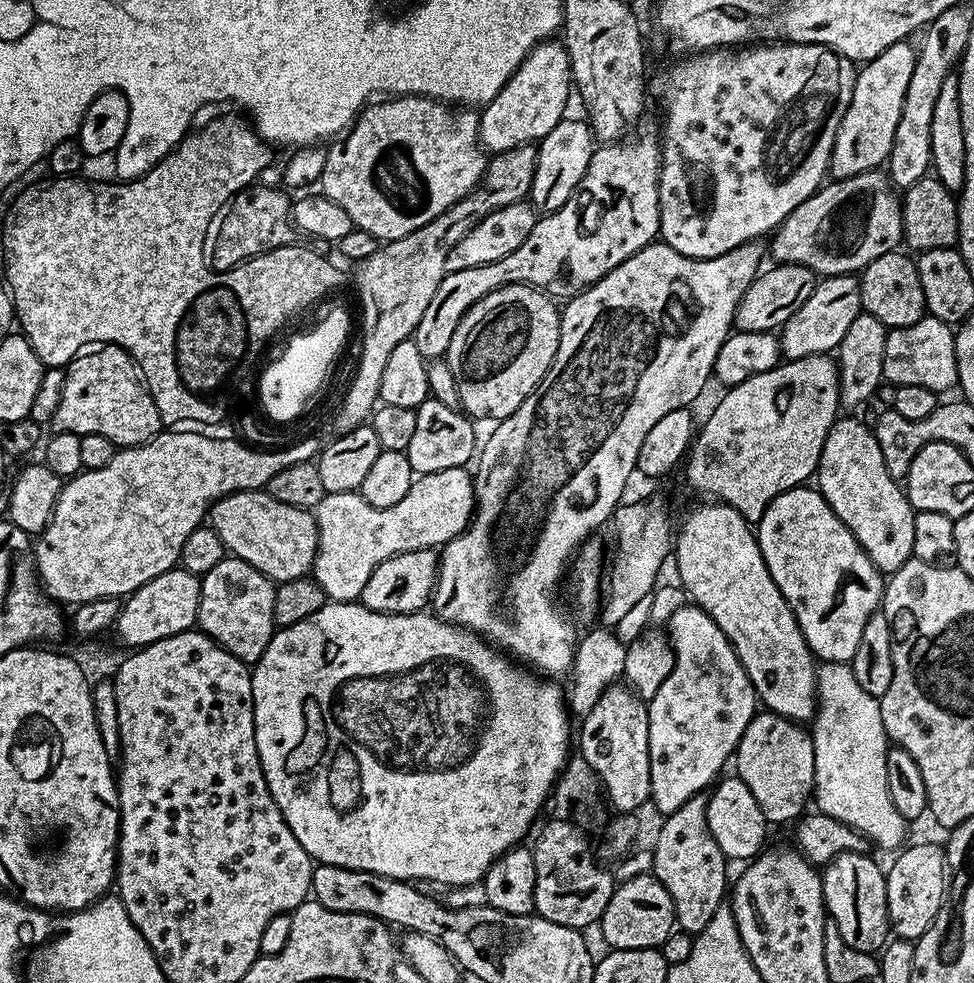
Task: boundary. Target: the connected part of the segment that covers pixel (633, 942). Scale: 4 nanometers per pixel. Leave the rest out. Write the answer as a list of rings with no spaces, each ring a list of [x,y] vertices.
[[[652,874],[630,878],[624,883],[617,883],[612,889],[612,897],[602,914],[598,931],[604,935],[609,949],[625,948],[638,950],[639,948],[660,948],[666,938],[674,931],[676,915],[674,902]]]

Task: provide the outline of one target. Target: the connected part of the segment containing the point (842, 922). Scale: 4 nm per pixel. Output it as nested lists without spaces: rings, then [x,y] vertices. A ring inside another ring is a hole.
[[[863,852],[838,854],[823,869],[822,879],[824,881],[824,907],[831,923],[835,924],[838,934],[842,934],[842,942],[846,942],[846,946],[854,946],[854,950],[876,954],[888,943],[890,929],[886,910],[886,872],[883,867],[879,868],[870,857],[871,855]]]

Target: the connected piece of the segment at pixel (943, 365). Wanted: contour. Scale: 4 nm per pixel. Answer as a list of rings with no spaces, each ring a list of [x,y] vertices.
[[[926,314],[914,322],[914,326],[891,329],[884,347],[884,380],[892,386],[926,386],[926,390],[934,390],[938,394],[955,389],[958,384],[958,358],[953,325]]]

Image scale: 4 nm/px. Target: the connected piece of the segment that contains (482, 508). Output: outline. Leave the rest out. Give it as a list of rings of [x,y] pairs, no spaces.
[[[653,242],[635,252],[630,258],[626,258],[626,262],[614,266],[610,274],[606,274],[598,282],[594,282],[589,288],[585,288],[565,303],[568,305],[560,312],[560,341],[558,350],[554,354],[554,362],[540,379],[540,385],[522,402],[522,406],[518,406],[514,414],[499,421],[493,427],[496,429],[489,434],[488,441],[485,444],[483,441],[479,449],[480,465],[474,468],[476,510],[472,521],[468,524],[468,529],[458,534],[458,538],[454,538],[449,544],[443,545],[439,553],[440,572],[436,576],[436,590],[432,593],[430,601],[435,615],[450,624],[459,624],[460,627],[475,632],[477,636],[484,637],[497,649],[511,654],[517,661],[531,666],[545,677],[560,678],[556,676],[562,675],[563,672],[568,674],[573,671],[578,633],[576,634],[575,626],[560,613],[560,608],[556,605],[556,587],[559,586],[563,576],[565,579],[584,541],[595,533],[592,532],[595,528],[600,528],[603,524],[607,525],[611,521],[613,512],[625,499],[624,487],[627,486],[628,479],[636,472],[636,459],[638,450],[642,450],[642,438],[646,438],[646,434],[650,434],[652,427],[665,414],[670,414],[670,410],[695,405],[695,400],[700,396],[700,384],[713,379],[718,350],[722,350],[736,322],[738,302],[742,302],[746,290],[756,281],[761,271],[760,259],[766,256],[766,248],[765,245],[763,248],[760,244],[763,243],[749,242],[726,254],[699,260],[678,254],[678,250],[674,250],[663,242]]]

